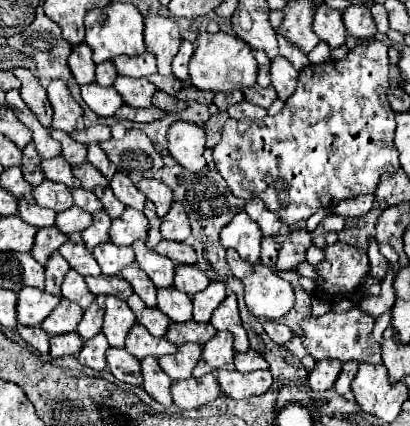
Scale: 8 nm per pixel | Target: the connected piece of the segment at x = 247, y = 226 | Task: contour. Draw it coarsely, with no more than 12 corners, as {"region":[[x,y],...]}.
{"region":[[241,210],[219,234],[251,264],[259,262],[259,226]]}

